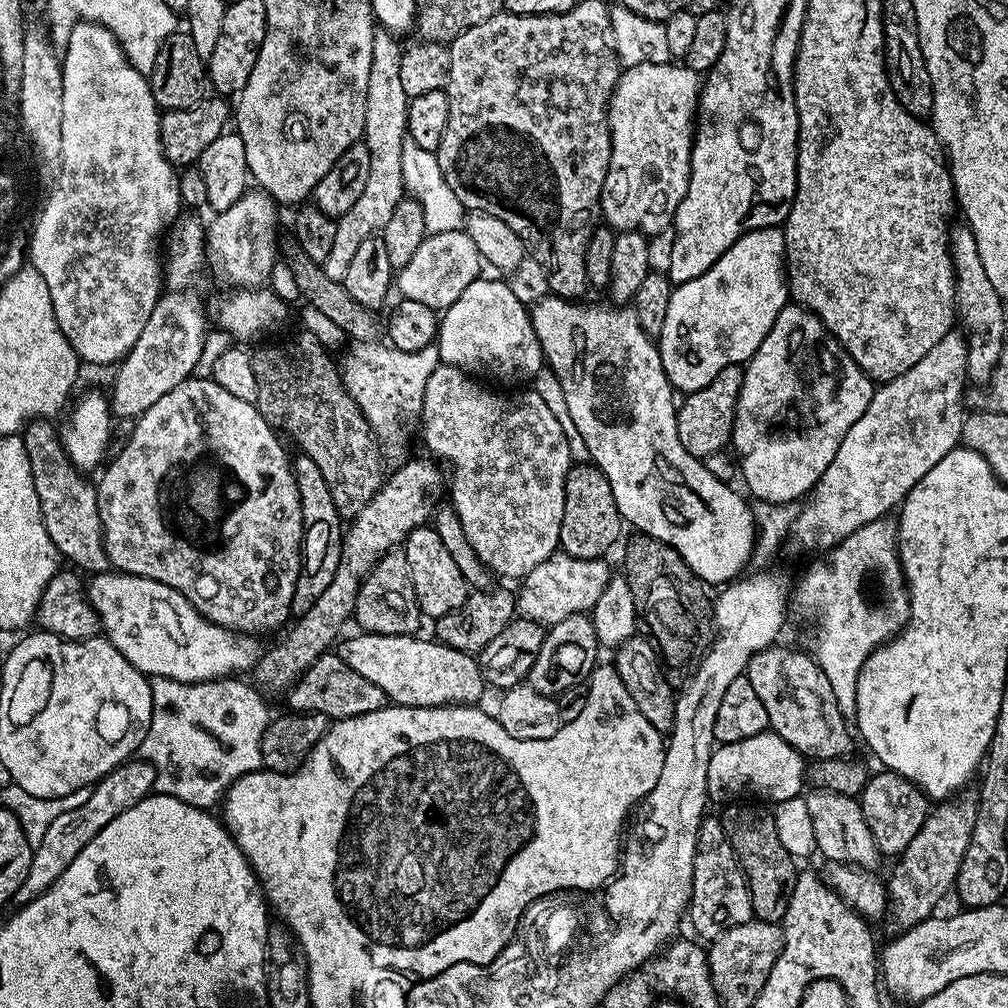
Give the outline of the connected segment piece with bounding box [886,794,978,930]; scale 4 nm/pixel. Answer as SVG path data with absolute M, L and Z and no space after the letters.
M957 794L947 802L940 802L929 811L926 822L922 822L922 830L914 834L910 846L900 853L896 864L886 876L888 893L887 915L897 924L897 929L907 930L921 924L937 911L940 899L953 891L956 875L962 866L962 858L966 854L966 846L970 846L970 838L974 834L974 818L978 818L977 797Z

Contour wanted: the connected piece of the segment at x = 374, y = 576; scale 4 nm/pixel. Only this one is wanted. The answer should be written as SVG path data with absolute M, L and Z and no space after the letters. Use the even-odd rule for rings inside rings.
M393 550L380 557L361 580L354 620L360 623L363 631L378 634L411 636L421 631L422 613L414 594L414 582L410 578L410 562L406 562L406 554L402 550Z

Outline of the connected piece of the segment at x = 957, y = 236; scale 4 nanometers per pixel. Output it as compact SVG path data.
M967 223L953 227L948 233L948 249L952 251L952 268L956 271L956 302L958 320L968 341L968 380L976 386L987 386L992 382L994 370L1000 365L1004 332L1005 301L994 290L994 282L986 278L986 266L978 254L978 242Z

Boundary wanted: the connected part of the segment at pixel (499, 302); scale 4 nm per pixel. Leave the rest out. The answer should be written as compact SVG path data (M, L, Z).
M477 277L443 311L436 343L440 361L477 377L500 382L502 386L522 386L520 384L533 381L546 362L534 332L531 313L527 305L515 297L507 281L485 278Z

